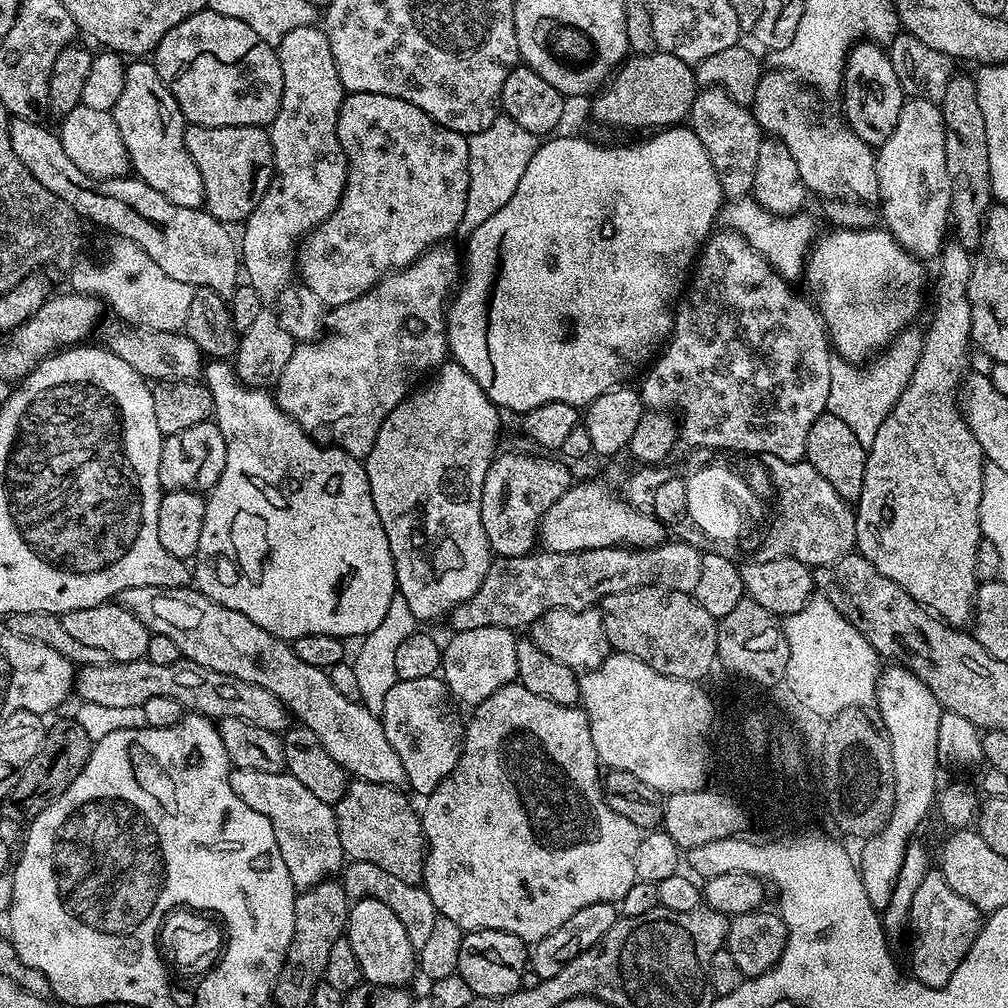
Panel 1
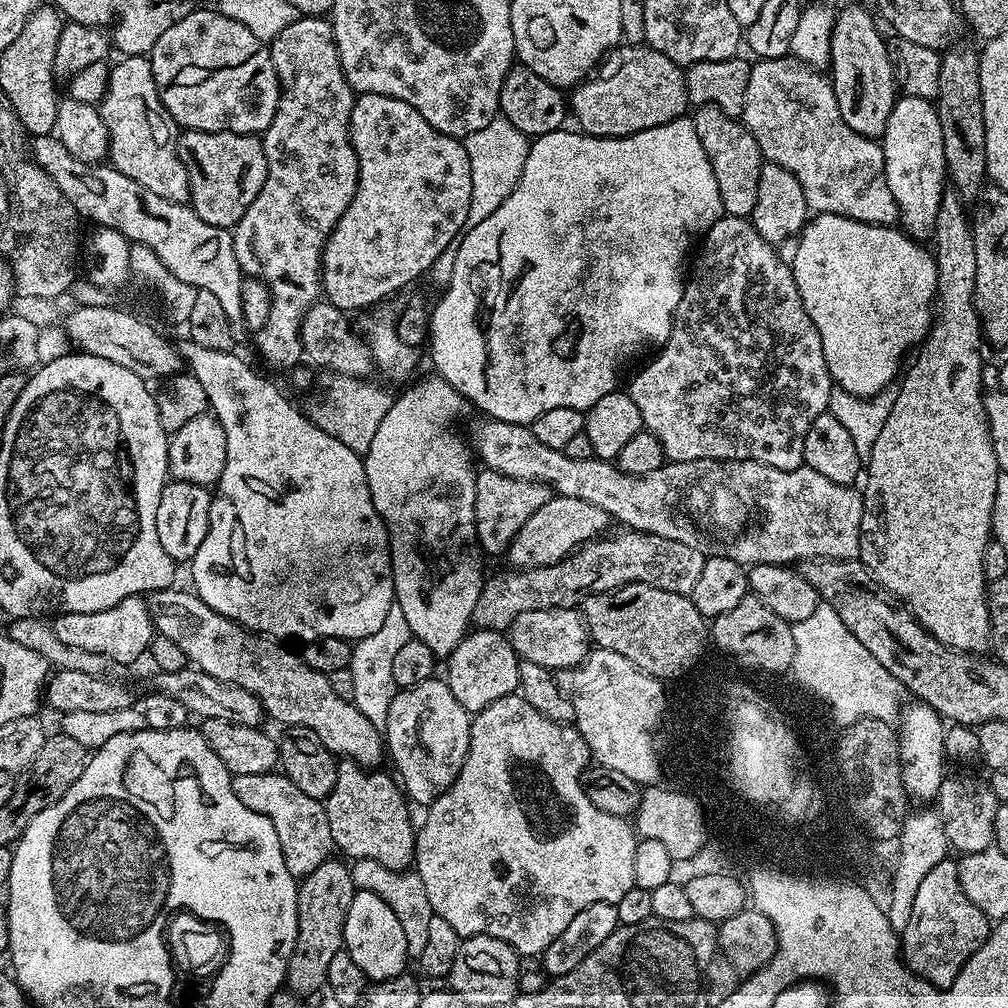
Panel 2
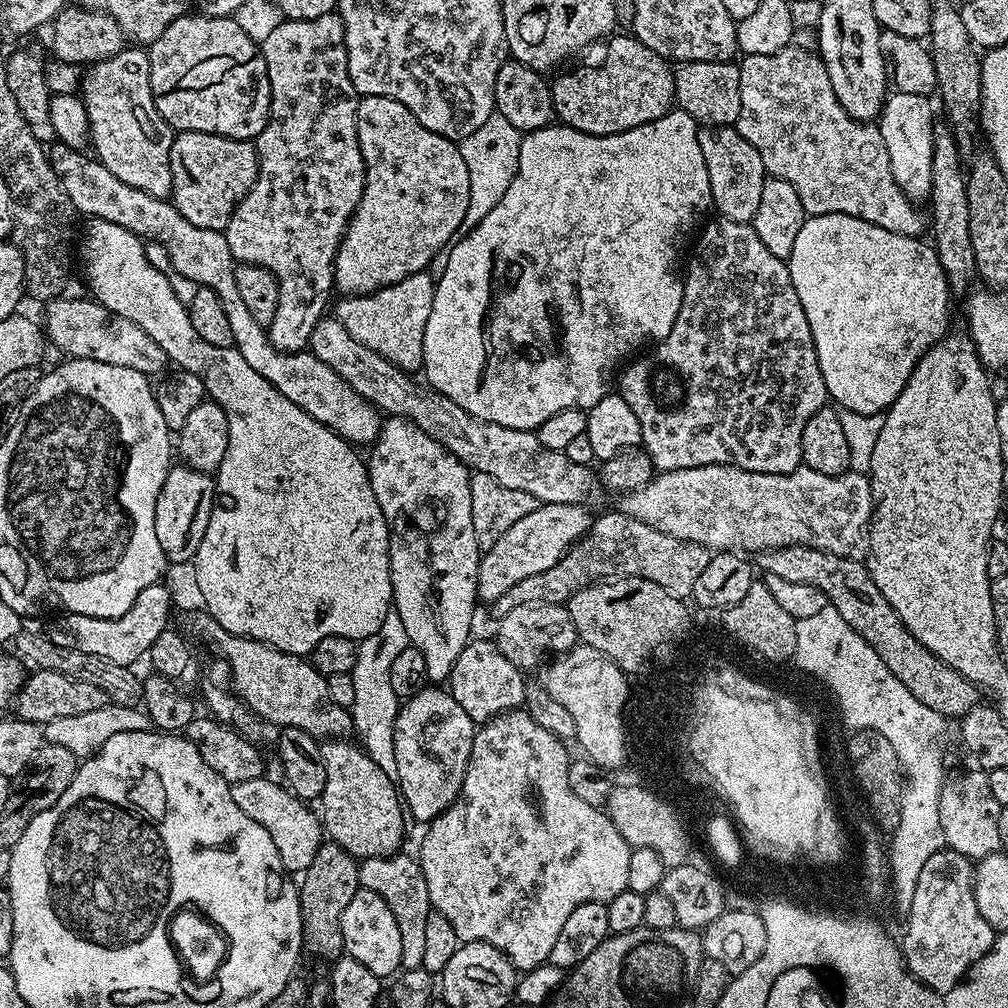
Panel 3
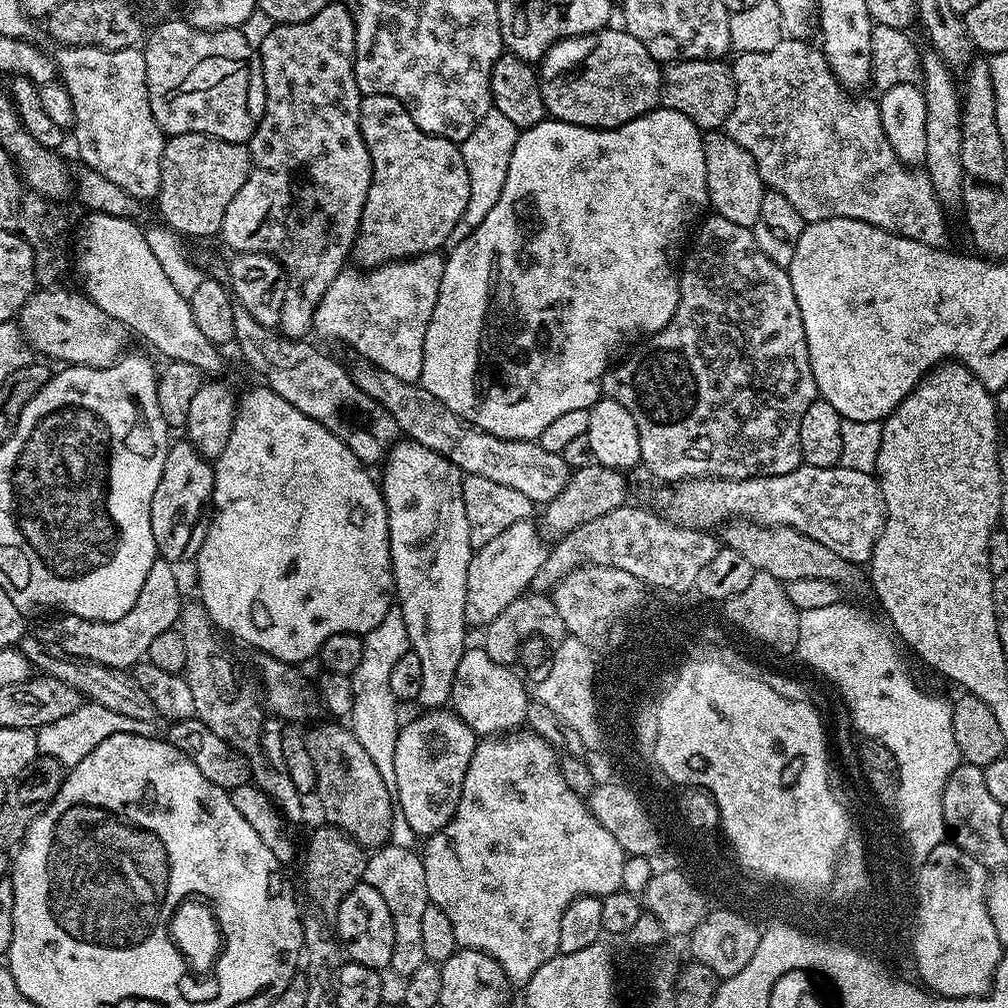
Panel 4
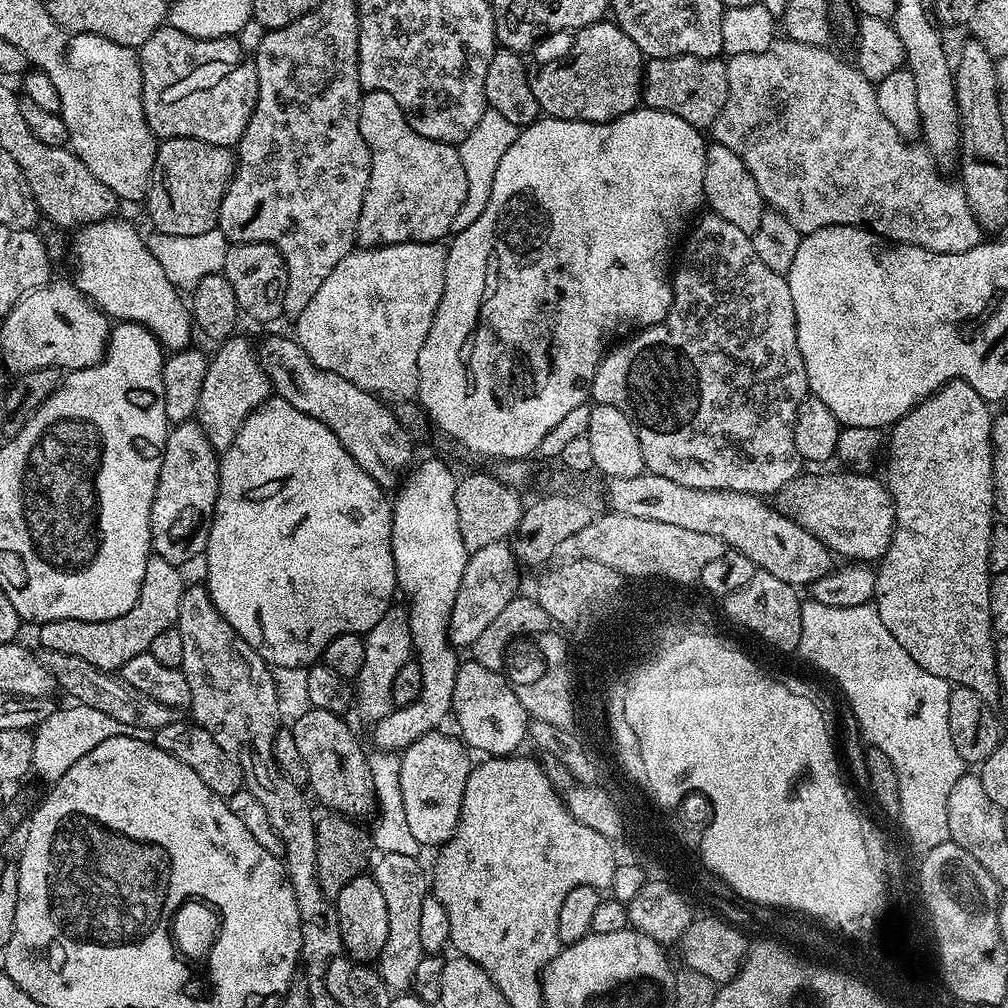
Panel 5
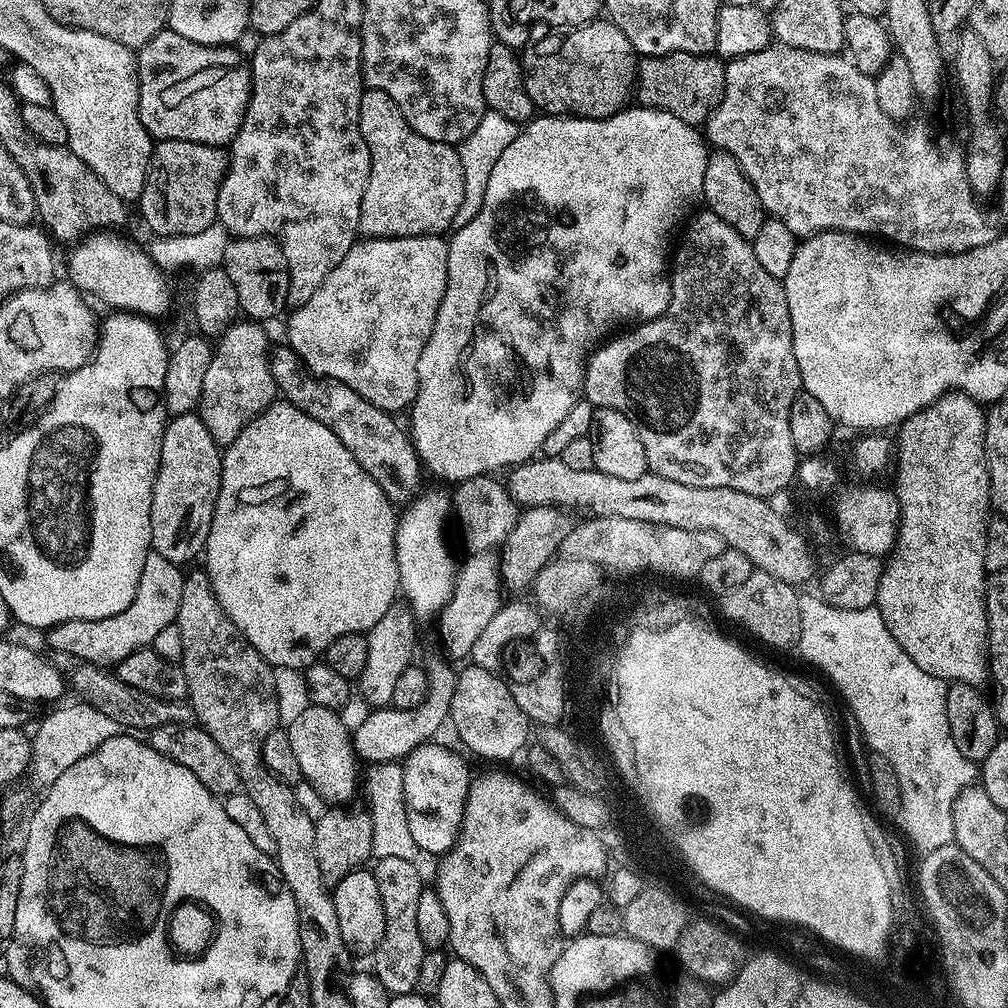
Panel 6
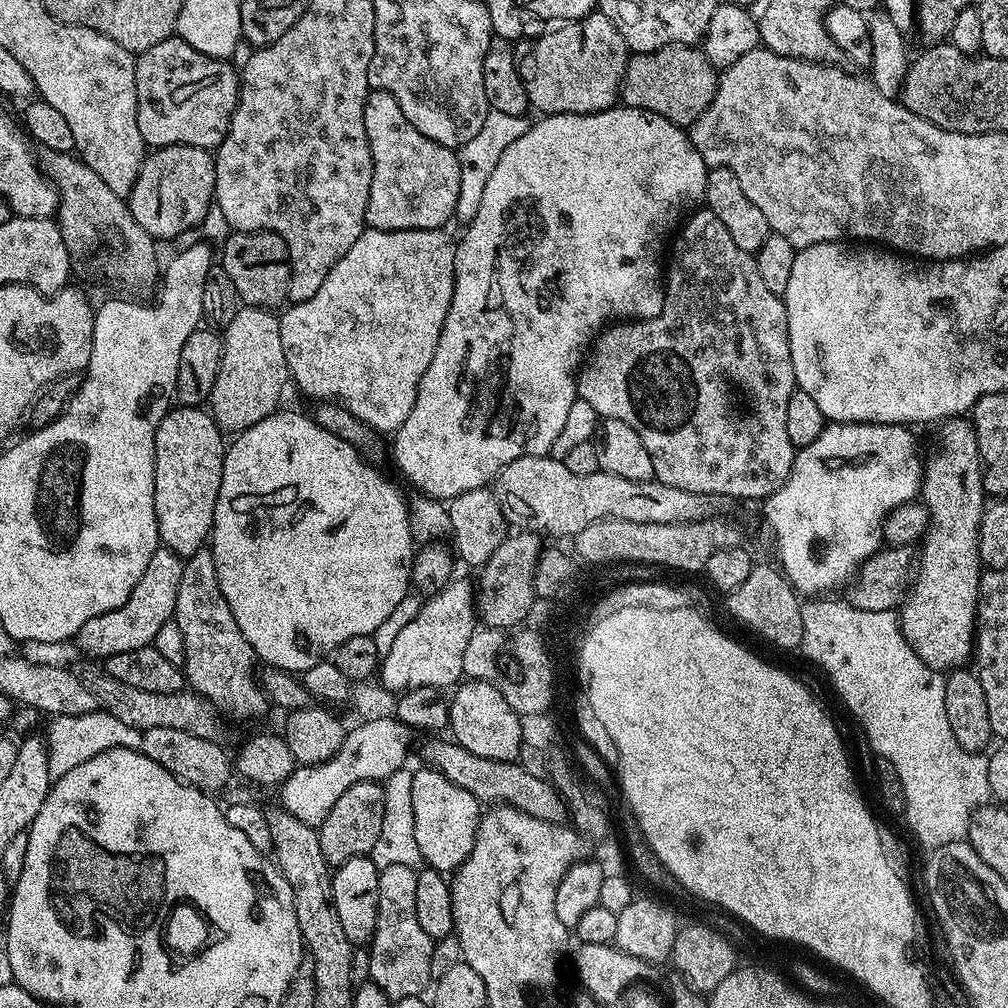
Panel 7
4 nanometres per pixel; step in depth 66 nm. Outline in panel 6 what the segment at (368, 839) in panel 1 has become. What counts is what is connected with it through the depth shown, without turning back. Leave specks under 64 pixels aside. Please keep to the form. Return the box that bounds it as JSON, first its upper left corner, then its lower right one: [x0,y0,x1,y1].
[286,704,358,806]

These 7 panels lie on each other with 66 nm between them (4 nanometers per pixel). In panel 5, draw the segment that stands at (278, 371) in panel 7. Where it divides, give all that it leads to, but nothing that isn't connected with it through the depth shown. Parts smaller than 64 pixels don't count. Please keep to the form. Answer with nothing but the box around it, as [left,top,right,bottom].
[194,334,273,454]

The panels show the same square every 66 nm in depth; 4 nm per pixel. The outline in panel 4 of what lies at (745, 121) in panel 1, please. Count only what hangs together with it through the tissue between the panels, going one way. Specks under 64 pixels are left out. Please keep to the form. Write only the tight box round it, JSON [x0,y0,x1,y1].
[704,130,766,228]

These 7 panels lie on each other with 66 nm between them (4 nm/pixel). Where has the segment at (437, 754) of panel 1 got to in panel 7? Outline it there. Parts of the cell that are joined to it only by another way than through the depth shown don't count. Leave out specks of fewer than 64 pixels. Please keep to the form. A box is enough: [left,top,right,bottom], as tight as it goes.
[410,766,482,874]

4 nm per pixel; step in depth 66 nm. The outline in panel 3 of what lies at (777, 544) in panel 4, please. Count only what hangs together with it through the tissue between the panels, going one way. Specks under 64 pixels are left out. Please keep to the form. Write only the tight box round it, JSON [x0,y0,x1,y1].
[759,544,982,718]

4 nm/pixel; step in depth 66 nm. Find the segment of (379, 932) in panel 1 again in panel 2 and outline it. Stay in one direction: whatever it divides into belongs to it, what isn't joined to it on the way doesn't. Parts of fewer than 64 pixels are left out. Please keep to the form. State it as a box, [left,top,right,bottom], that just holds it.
[343,890,410,982]

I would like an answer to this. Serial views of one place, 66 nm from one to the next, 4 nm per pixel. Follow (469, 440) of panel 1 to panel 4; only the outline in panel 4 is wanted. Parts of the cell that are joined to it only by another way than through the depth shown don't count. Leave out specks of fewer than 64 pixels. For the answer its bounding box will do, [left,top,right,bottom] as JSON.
[378,438,473,710]

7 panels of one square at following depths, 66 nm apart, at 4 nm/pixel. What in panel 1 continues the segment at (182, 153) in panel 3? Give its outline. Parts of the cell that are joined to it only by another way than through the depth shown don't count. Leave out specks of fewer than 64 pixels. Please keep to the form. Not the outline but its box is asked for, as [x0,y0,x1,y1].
[184,124,274,226]

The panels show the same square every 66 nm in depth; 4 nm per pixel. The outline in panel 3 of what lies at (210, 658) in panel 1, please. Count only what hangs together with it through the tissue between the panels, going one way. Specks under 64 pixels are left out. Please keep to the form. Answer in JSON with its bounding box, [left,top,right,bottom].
[192,614,353,738]

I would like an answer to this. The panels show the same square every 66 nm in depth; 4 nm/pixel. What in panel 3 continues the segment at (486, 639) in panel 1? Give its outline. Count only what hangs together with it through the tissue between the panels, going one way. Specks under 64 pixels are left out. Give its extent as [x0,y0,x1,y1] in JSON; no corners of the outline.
[446,639,526,722]

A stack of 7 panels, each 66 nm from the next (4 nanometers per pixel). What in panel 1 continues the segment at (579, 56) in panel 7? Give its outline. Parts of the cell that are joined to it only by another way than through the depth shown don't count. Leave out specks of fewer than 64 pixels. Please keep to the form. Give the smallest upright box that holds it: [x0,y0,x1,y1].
[592,51,698,130]

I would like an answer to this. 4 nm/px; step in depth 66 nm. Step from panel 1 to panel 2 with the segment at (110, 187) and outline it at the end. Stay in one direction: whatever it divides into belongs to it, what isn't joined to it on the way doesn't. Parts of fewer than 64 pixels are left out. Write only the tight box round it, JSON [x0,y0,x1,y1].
[30,134,245,342]

